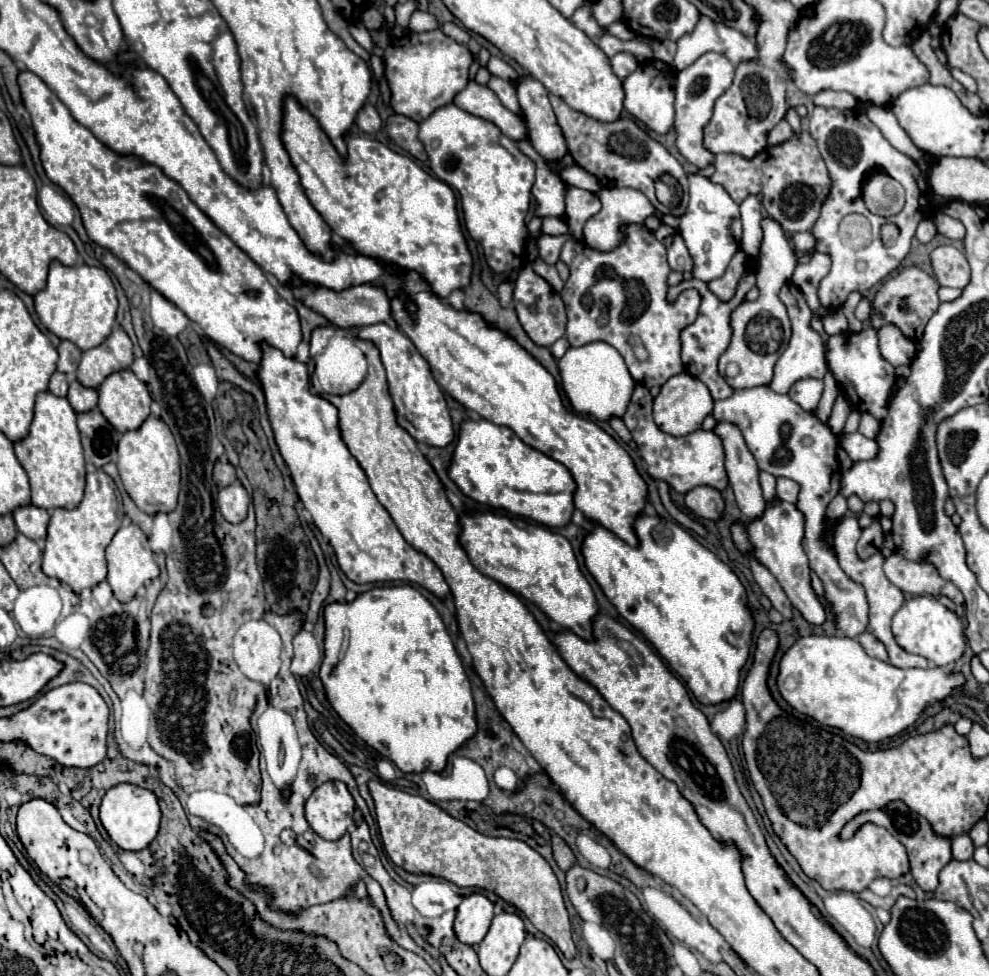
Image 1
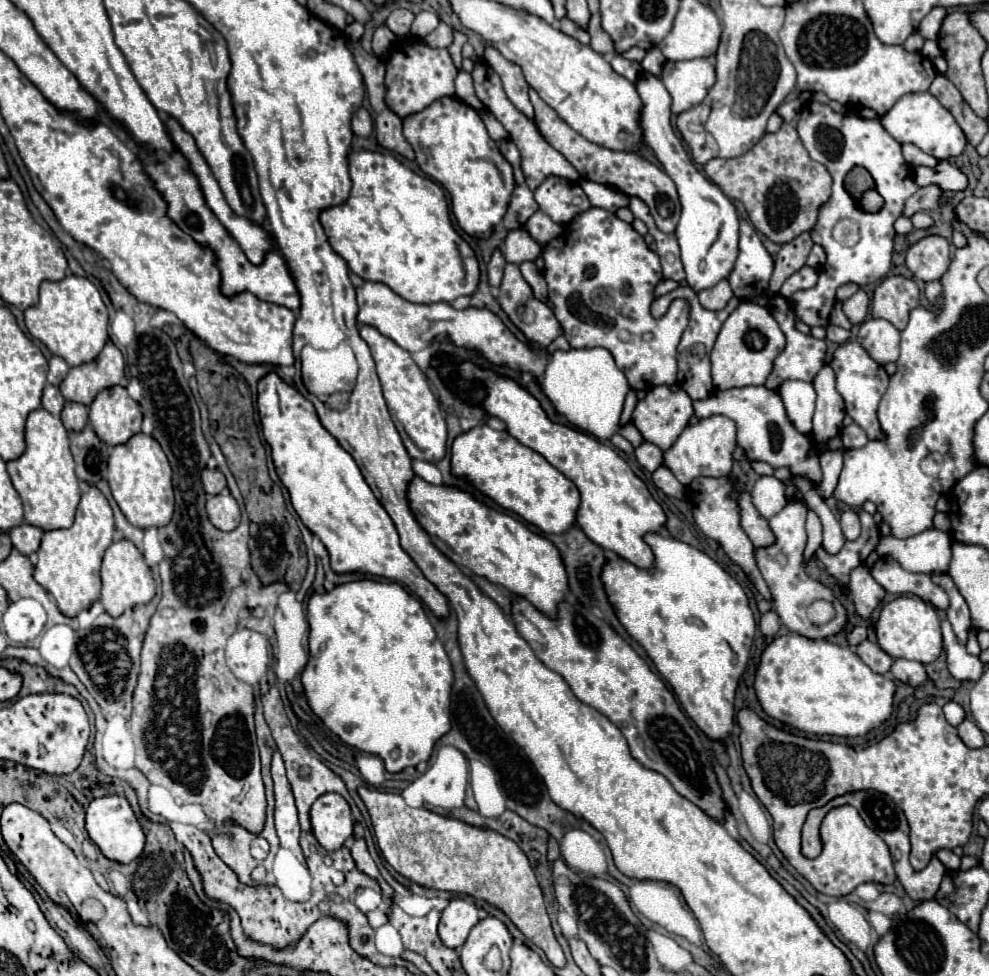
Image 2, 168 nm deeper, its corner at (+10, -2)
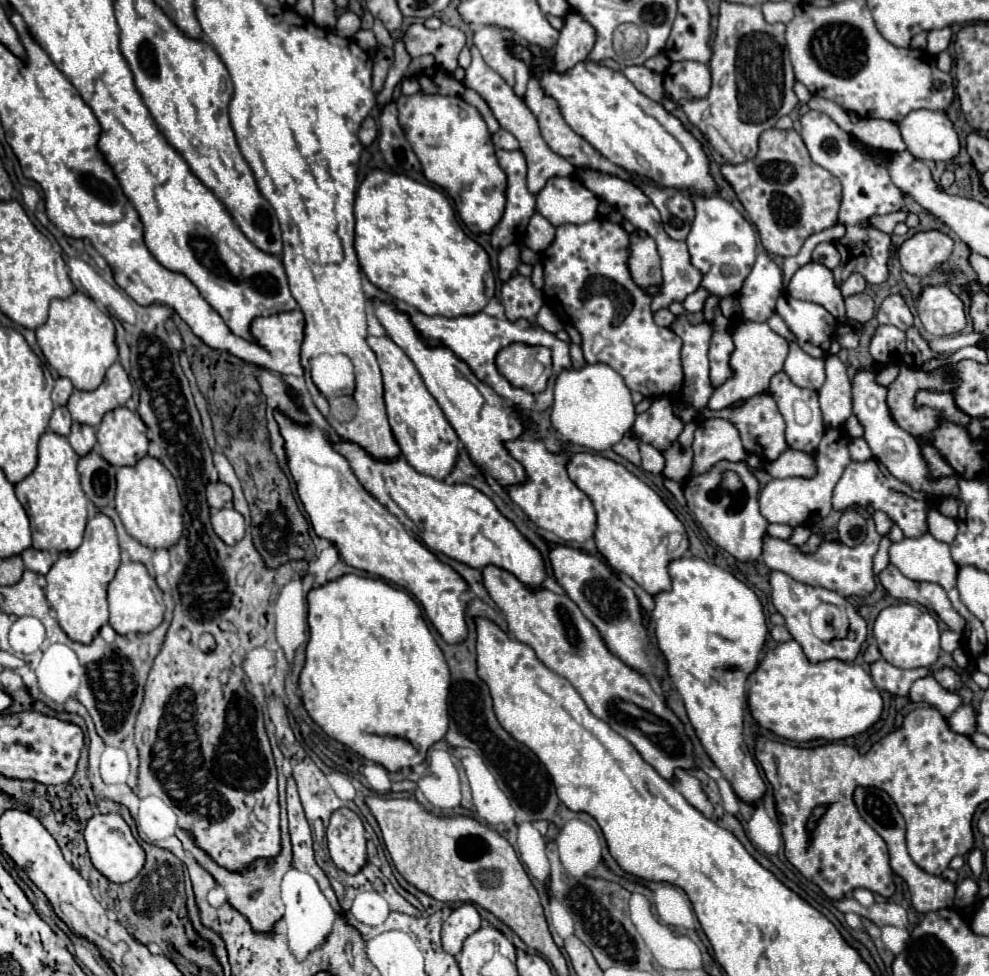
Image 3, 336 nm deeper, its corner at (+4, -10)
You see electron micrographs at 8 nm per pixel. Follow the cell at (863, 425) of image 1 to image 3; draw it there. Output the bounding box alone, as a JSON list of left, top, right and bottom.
[849,438,873,462]

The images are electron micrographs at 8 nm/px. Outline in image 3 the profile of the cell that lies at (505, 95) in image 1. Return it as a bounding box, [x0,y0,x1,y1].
[463,46,575,194]

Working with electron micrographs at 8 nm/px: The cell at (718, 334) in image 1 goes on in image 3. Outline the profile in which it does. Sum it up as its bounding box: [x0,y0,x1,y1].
[671,316,713,410]

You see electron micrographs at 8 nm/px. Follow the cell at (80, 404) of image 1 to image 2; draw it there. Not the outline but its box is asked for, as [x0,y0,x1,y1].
[61,402,87,430]

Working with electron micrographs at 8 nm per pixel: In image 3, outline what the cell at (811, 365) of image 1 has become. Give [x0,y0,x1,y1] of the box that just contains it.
[783,344,825,390]

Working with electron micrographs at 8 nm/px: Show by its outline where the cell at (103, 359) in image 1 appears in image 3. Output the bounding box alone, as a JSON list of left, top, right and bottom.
[67,362,133,428]

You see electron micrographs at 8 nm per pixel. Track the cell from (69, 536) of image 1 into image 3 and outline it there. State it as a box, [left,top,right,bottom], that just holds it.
[45,514,121,644]

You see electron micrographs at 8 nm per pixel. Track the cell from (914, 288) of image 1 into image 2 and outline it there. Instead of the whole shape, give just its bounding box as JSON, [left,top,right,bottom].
[871,276,919,330]

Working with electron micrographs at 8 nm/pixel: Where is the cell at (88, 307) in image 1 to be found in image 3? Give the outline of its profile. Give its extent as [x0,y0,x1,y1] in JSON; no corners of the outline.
[35,292,117,390]

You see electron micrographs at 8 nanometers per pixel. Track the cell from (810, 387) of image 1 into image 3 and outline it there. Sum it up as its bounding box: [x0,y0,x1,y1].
[769,372,825,454]

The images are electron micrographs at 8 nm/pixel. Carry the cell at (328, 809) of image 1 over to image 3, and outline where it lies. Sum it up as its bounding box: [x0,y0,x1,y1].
[327,808,367,874]

